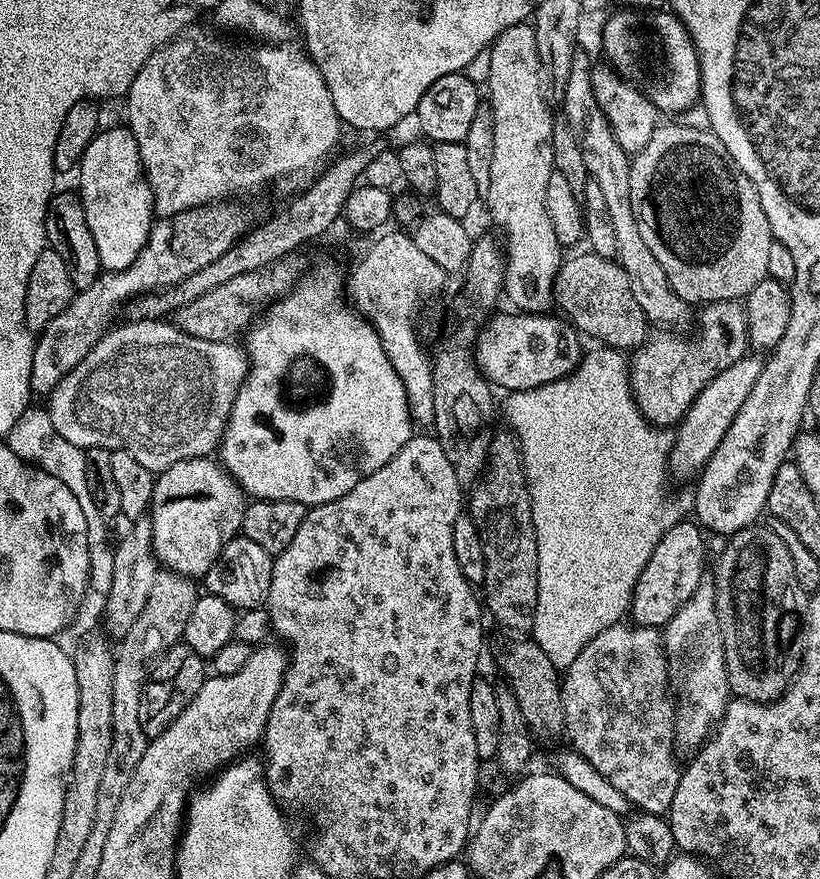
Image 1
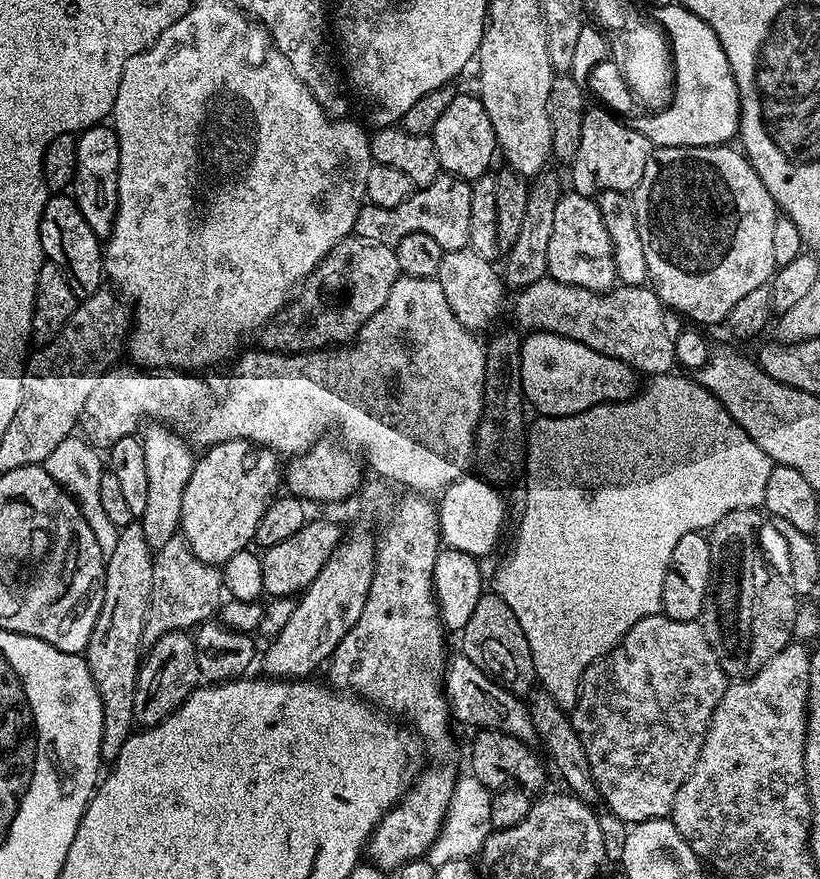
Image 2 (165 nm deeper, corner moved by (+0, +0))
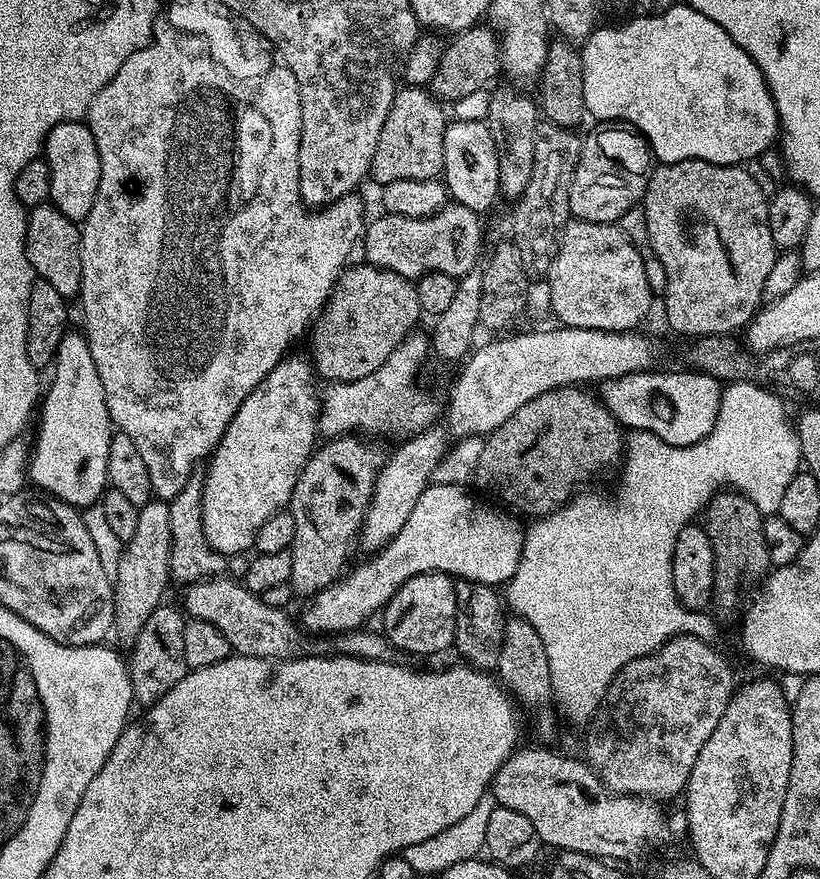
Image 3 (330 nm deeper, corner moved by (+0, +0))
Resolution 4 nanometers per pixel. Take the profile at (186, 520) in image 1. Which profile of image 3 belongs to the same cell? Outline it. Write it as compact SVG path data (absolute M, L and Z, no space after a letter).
M307 355L285 356L238 406L238 414L207 461L202 524L210 546L224 556L247 553L255 545L262 522L289 507L294 486L318 447L322 400L312 385L315 380L318 376Z

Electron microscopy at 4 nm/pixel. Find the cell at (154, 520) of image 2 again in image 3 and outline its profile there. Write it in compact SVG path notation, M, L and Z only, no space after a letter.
M224 20L224 21L222 21L222 30L221 30L221 31L220 31L220 34L219 34L219 35L218 35L218 36L215 36L215 37L214 37L214 38L210 38L210 39L209 39L209 40L203 40L203 38L201 38L201 37L188 37L188 35L185 35L185 34L182 34L182 33L181 33L181 32L175 32L175 31L172 31L172 27L171 27L171 26L169 26L169 25L168 25L168 23L166 23L166 22L160 22L160 23L157 23L157 25L156 25L156 27L155 27L155 29L154 29L154 31L153 31L153 33L152 33L152 39L151 39L151 40L149 40L149 42L148 42L148 45L146 45L146 47L144 47L144 48L143 48L143 49L142 49L142 50L138 50L138 51L137 51L137 52L135 52L135 53L134 53L134 54L130 54L130 58L126 58L126 62L122 62L122 67L121 67L121 68L119 68L119 70L118 70L118 74L114 74L114 78L110 78L110 82L106 82L106 86L102 86L102 90L101 90L101 91L100 91L100 93L98 93L98 94L97 94L97 96L96 96L96 97L95 97L95 98L94 98L94 102L93 102L93 103L92 103L92 105L91 105L91 106L89 106L89 107L88 107L88 114L87 114L87 117L86 117L86 123L87 123L87 126L88 126L88 129L90 129L90 131L92 131L92 133L93 133L93 134L94 134L94 142L95 142L95 143L96 143L96 145L97 145L97 146L98 146L98 158L99 158L99 159L100 159L100 181L99 181L99 182L98 182L98 194L97 194L97 195L96 195L96 197L95 197L95 198L94 198L94 206L93 206L93 207L92 207L92 209L91 209L91 210L90 210L90 214L89 214L89 215L88 215L88 217L87 217L87 218L86 218L86 219L85 219L85 220L84 220L84 221L82 221L82 227L81 227L81 228L80 228L80 257L81 257L81 258L82 258L82 282L81 282L81 283L80 283L80 294L79 294L79 297L78 297L78 303L80 303L80 304L81 304L81 306L82 306L82 307L84 307L84 325L82 325L82 331L83 331L83 333L84 333L84 335L85 335L85 336L87 336L87 337L88 337L88 345L89 345L89 346L90 346L90 358L94 358L94 366L98 366L98 378L102 378L102 390L106 390L106 406L107 406L107 407L108 407L108 409L109 409L109 410L110 410L110 418L111 418L111 419L112 419L112 422L113 422L113 425L115 425L115 427L116 427L116 428L117 428L117 429L119 429L119 431L122 431L122 432L125 432L125 433L126 433L126 434L127 434L127 435L128 435L128 436L129 436L129 437L130 437L130 438L134 438L134 446L138 446L138 451L139 451L139 452L141 452L141 454L142 454L142 459L143 459L143 460L144 460L144 461L145 461L145 462L146 462L146 470L150 470L150 486L151 486L151 487L152 487L152 495L153 495L153 497L155 497L155 499L157 499L157 500L163 500L163 501L165 501L165 502L167 502L167 501L169 501L169 500L172 500L172 499L173 499L173 498L175 498L175 496L176 496L176 495L178 495L178 493L180 493L180 491L181 491L181 490L182 490L182 486L186 486L186 485L187 485L187 484L188 484L188 480L189 480L189 479L190 479L190 478L191 478L191 476L192 476L192 475L193 475L193 474L194 474L194 473L195 473L195 472L196 472L196 471L197 471L197 468L196 468L196 463L198 463L198 462L199 462L199 460L201 460L201 462L204 462L204 461L207 461L207 460L208 460L208 459L209 459L209 457L211 457L211 454L212 454L212 452L213 452L213 451L214 451L214 449L216 449L216 447L217 447L217 446L218 446L218 442L219 442L219 441L220 441L220 439L221 439L221 438L222 438L222 434L223 434L223 433L224 433L224 431L225 431L225 430L226 430L226 426L230 426L230 422L231 422L231 421L232 421L232 419L233 419L233 418L234 418L234 414L238 414L238 406L242 406L242 402L246 402L246 398L247 398L247 397L248 397L248 396L249 396L249 394L250 394L250 393L252 393L252 391L254 391L254 389L256 389L256 388L257 388L257 386L258 386L258 385L260 385L260 383L261 383L261 382L263 382L263 380L265 380L265 379L266 379L266 377L267 377L267 376L268 376L268 375L269 375L269 374L270 374L270 373L271 373L271 372L272 372L272 371L273 371L273 370L274 370L274 366L278 366L278 362L279 362L279 361L280 361L280 360L282 360L282 359L284 359L284 357L285 357L285 356L287 356L287 355L289 355L289 352L290 352L290 349L291 349L291 348L288 348L288 347L290 347L290 346L291 346L291 344L292 344L292 343L294 343L294 342L295 342L295 340L296 340L296 339L298 339L298 338L299 338L299 336L300 336L300 335L302 335L302 334L303 334L303 332L304 332L304 335L305 335L305 332L306 332L306 329L307 329L307 328L308 328L308 327L309 327L309 324L310 324L310 321L311 321L311 320L312 320L312 319L313 319L313 317L315 317L315 316L316 316L316 315L317 315L317 313L319 313L319 312L320 312L320 311L321 311L321 309L323 309L323 307L324 307L324 305L325 305L325 304L327 304L327 303L328 303L328 298L329 298L329 296L331 296L331 294L332 294L332 289L333 289L333 288L335 288L335 286L336 286L336 282L337 282L337 280L339 280L339 278L340 278L340 274L341 274L341 272L343 272L343 271L344 271L344 269L345 269L345 268L347 268L347 267L349 267L349 264L350 264L350 259L349 259L349 260L348 260L348 255L350 255L350 254L351 254L351 252L352 252L352 247L354 247L354 246L355 246L355 244L356 244L356 247L357 247L357 244L358 244L358 241L359 241L359 240L360 240L360 239L361 239L361 237L363 237L363 235L364 235L364 233L365 233L365 231L366 231L366 219L365 219L365 220L364 220L364 204L363 204L363 202L362 202L362 201L360 201L360 200L359 200L359 198L358 198L358 197L359 197L359 195L356 195L356 194L353 194L353 195L350 195L350 196L343 196L343 197L342 197L342 199L340 199L340 200L335 200L335 202L333 202L333 204L330 204L330 205L327 205L327 206L324 206L324 207L321 207L321 208L320 208L320 209L319 209L319 210L309 210L309 209L308 209L308 208L307 208L307 207L306 207L306 205L305 205L305 203L304 203L304 201L303 201L303 200L301 200L301 198L300 198L300 166L299 166L299 164L298 164L298 150L299 150L299 149L300 149L300 131L301 131L301 130L302 130L302 102L301 102L301 101L300 101L300 95L299 95L299 94L298 94L298 82L297 82L297 81L296 81L296 76L295 76L295 74L293 74L293 72L292 72L292 71L291 71L291 70L290 70L290 69L288 69L288 68L286 68L286 67L283 67L283 66L281 66L281 65L280 65L280 64L279 64L279 63L278 63L278 60L277 60L277 57L276 57L276 56L275 56L275 55L274 55L274 52L273 52L273 49L272 49L272 48L271 48L271 47L270 47L270 45L269 45L269 43L268 43L268 41L267 41L267 40L265 40L265 39L264 39L264 37L263 37L263 36L261 36L261 35L260 35L260 33L259 33L259 32L257 32L257 31L256 31L256 29L255 29L255 28L253 28L253 27L252 27L252 25L251 25L251 24L249 24L249 23L247 23L247 22L245 22L245 23L244 23L244 24L231 24L231 22L230 22L230 21L229 21L229 20Z

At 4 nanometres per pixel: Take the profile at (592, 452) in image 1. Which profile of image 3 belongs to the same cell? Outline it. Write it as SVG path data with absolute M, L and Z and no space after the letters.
M733 380L720 393L720 405L718 406L718 418L714 422L714 428L706 438L694 442L690 446L670 446L662 442L649 432L632 432L627 437L626 447L622 457L624 469L620 472L620 500L611 500L608 496L599 496L596 492L588 492L585 496L573 495L568 503L563 504L557 512L551 516L539 517L535 522L527 525L524 534L524 549L522 558L518 562L518 570L512 575L511 580L506 585L506 604L515 615L522 617L542 638L542 646L546 646L546 662L550 662L550 682L552 683L552 698L555 707L564 711L564 716L574 727L583 729L596 713L596 708L600 705L601 698L606 694L610 682L626 666L626 662L634 662L634 658L642 658L651 652L657 652L662 645L673 640L675 636L697 636L699 640L715 641L717 621L704 610L689 610L678 598L674 590L674 570L672 569L672 559L674 558L674 542L678 542L678 534L688 524L697 519L696 515L703 513L712 501L713 496L721 490L735 490L746 494L754 506L762 515L774 516L779 513L782 506L782 497L786 491L786 486L790 486L790 478L794 478L797 472L801 471L802 461L800 458L800 443L796 437L796 430L793 421L788 420L788 412L784 409L784 404L775 396L771 387L760 382L750 380Z

